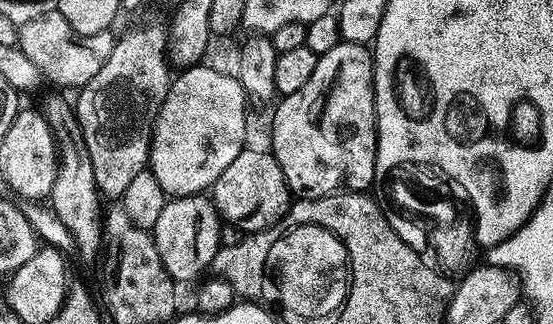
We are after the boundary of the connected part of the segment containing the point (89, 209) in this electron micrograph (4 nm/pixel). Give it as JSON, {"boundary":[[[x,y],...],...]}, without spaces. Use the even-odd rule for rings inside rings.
{"boundary":[[[49,96],[39,105],[41,117],[53,131],[53,140],[57,143],[57,177],[51,193],[51,211],[54,216],[67,226],[75,245],[76,255],[85,260],[93,260],[103,252],[103,208],[102,197],[97,190],[95,173],[91,171],[91,158],[87,154],[87,146],[83,142],[81,127],[72,103],[69,104],[61,96]]]}

